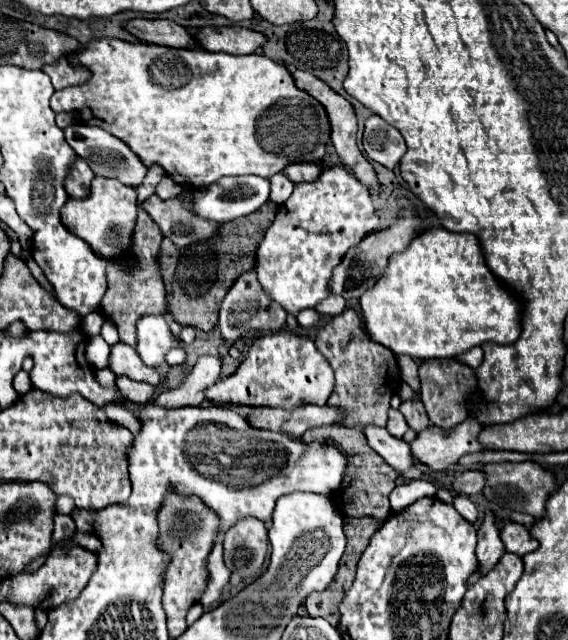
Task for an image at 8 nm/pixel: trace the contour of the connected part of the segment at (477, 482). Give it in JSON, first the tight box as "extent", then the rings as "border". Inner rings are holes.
{"extent":[453,470,485,496],"border":[[[467,470],[461,476],[455,476],[453,480],[453,490],[457,494],[465,494],[465,496],[475,496],[483,490],[485,486],[485,478],[481,470]]]}

